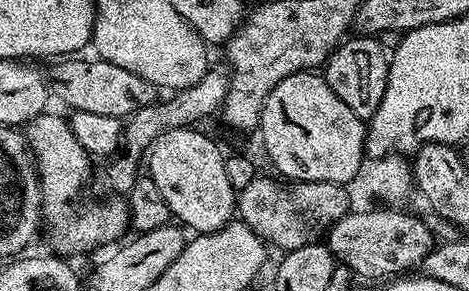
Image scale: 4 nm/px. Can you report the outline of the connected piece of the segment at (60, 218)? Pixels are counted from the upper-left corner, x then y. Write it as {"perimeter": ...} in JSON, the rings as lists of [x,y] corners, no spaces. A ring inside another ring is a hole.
{"perimeter":[[[52,112],[40,114],[24,124],[23,133],[41,181],[41,216],[44,229],[45,226],[49,229],[49,242],[57,249],[54,251],[70,256],[124,239],[125,230],[130,229],[129,204],[124,197],[110,196],[106,202],[81,202],[81,189],[89,182],[91,156],[75,140],[68,117],[60,118]]]}

